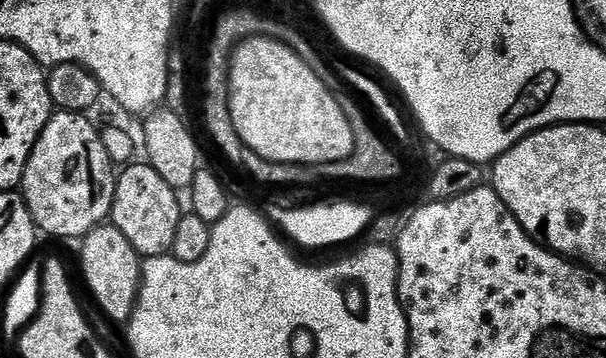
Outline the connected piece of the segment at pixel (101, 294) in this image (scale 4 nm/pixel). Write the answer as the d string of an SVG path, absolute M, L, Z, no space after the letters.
M111 223L99 225L91 229L82 239L84 245L80 249L80 269L84 272L84 281L92 292L92 297L112 323L118 323L132 305L135 296L136 278L140 276L142 258L139 251Z

